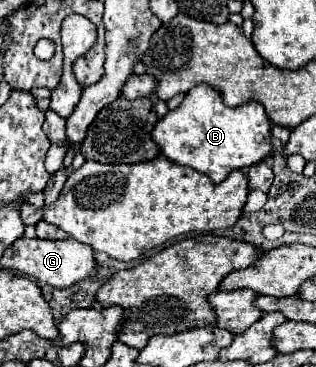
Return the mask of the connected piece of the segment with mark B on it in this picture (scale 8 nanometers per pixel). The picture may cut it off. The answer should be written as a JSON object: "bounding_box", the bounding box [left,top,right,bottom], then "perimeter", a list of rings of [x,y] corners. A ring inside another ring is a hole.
{"bounding_box":[152,84,272,184],"perimeter":[[[204,84],[192,88],[182,104],[176,110],[170,110],[156,124],[152,138],[168,160],[208,174],[214,184],[226,180],[232,170],[250,168],[272,154],[270,120],[264,106],[258,102],[248,102],[238,108],[228,108],[220,94],[212,86]]]}

